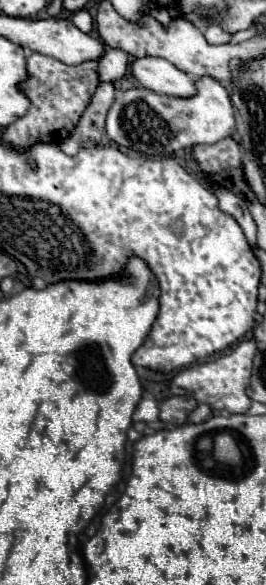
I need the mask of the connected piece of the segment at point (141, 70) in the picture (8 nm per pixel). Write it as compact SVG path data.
M141 57L131 63L133 77L147 89L163 95L187 97L195 93L193 79L161 57Z

